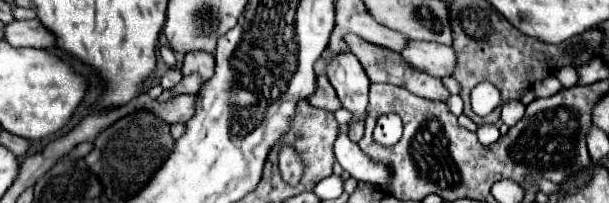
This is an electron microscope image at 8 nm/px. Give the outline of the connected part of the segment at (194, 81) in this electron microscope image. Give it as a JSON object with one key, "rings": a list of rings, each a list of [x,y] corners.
{"rings":[[[199,74],[183,76],[183,80],[181,80],[175,88],[165,90],[165,92],[159,96],[159,102],[165,102],[165,100],[169,100],[169,98],[173,98],[173,96],[179,96],[179,94],[197,94],[199,88],[201,88],[201,84],[203,84],[203,80],[201,80]]]}

